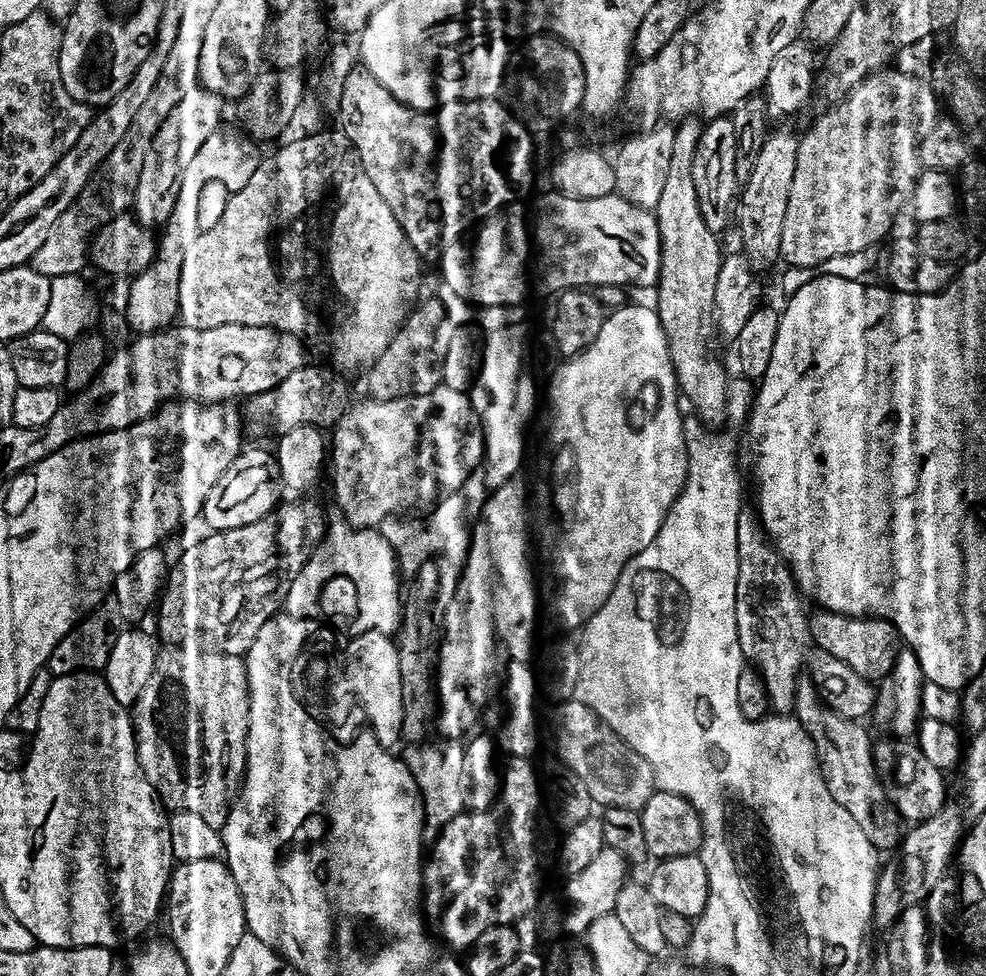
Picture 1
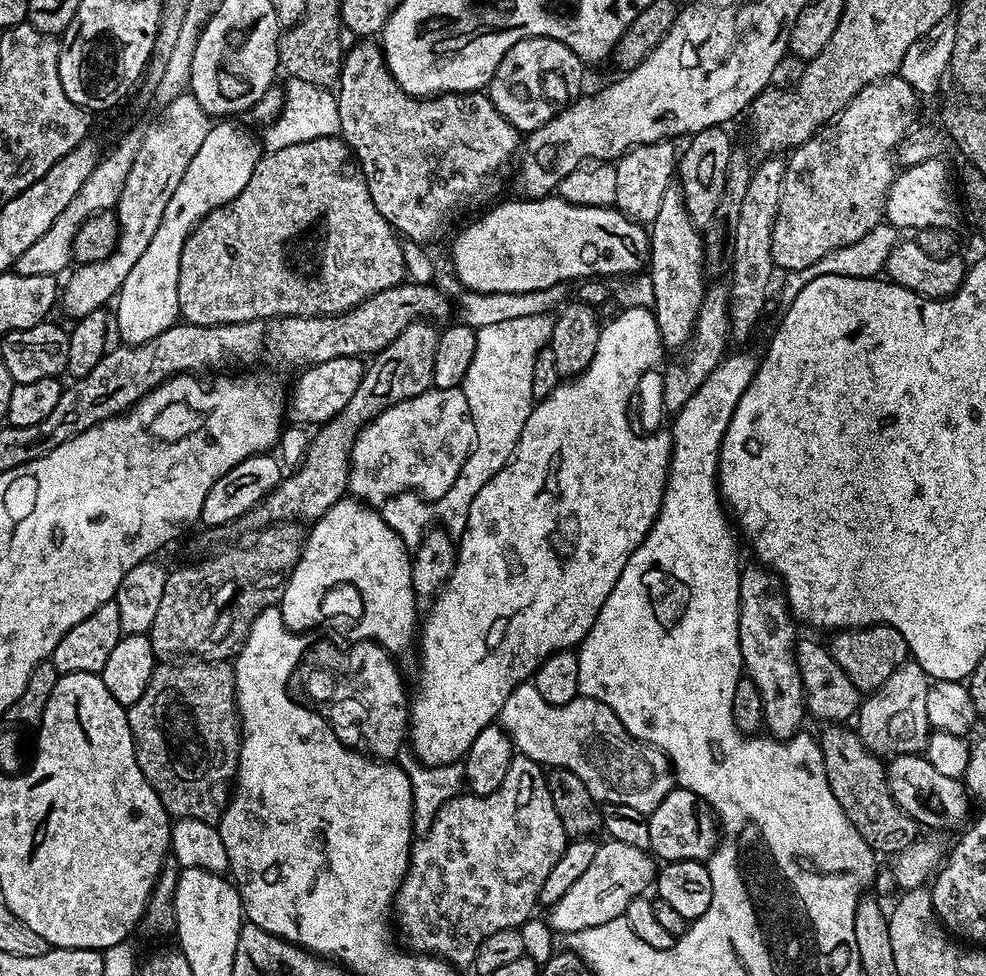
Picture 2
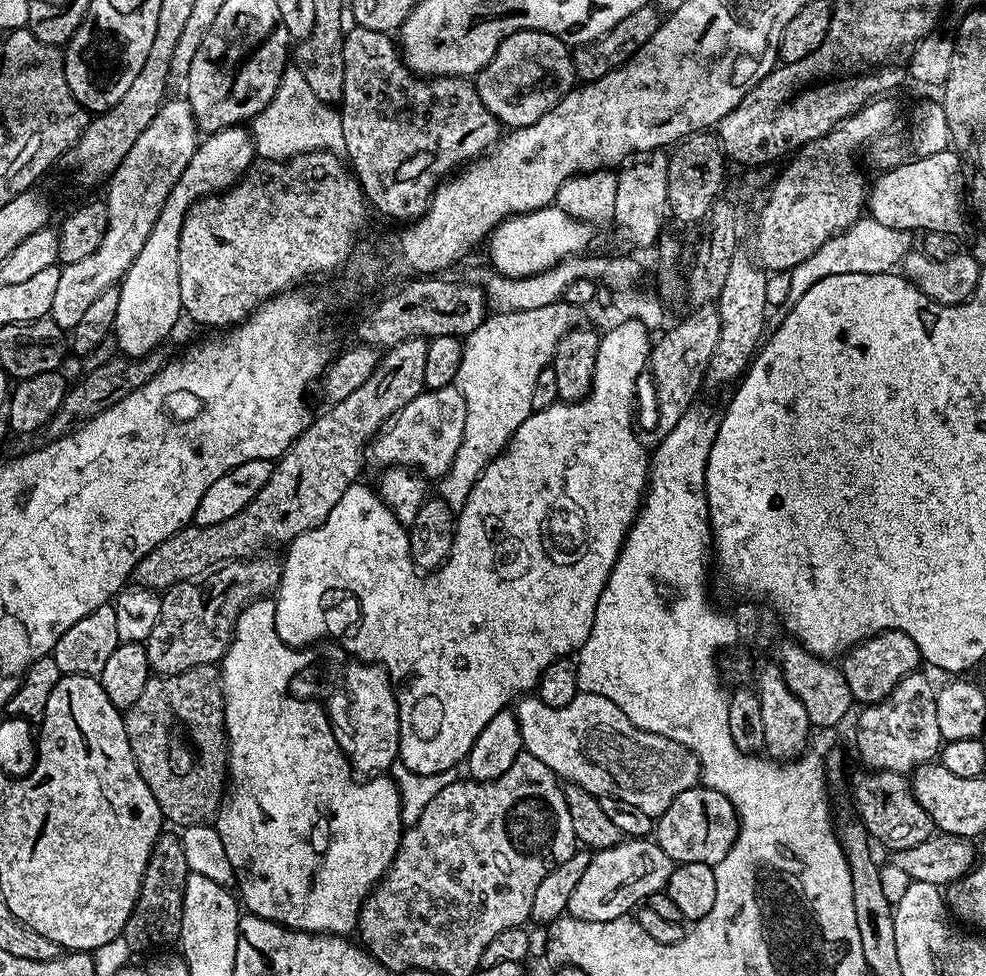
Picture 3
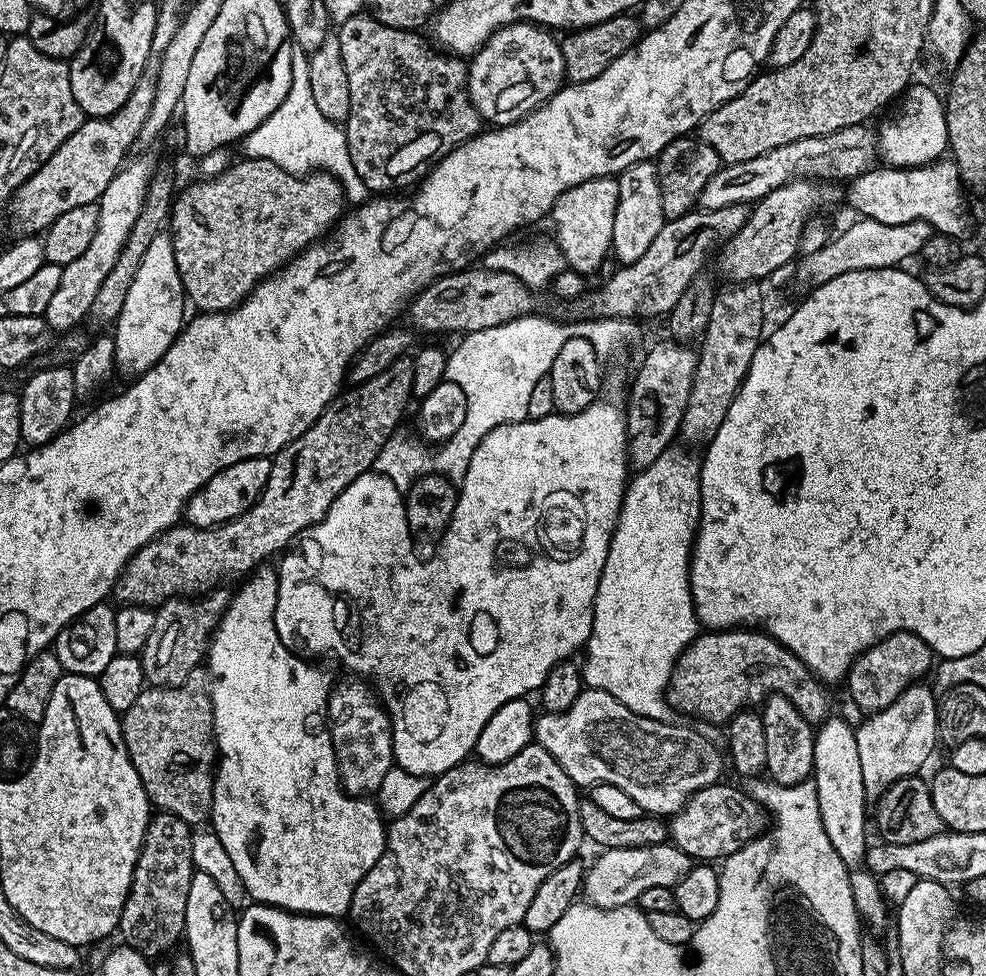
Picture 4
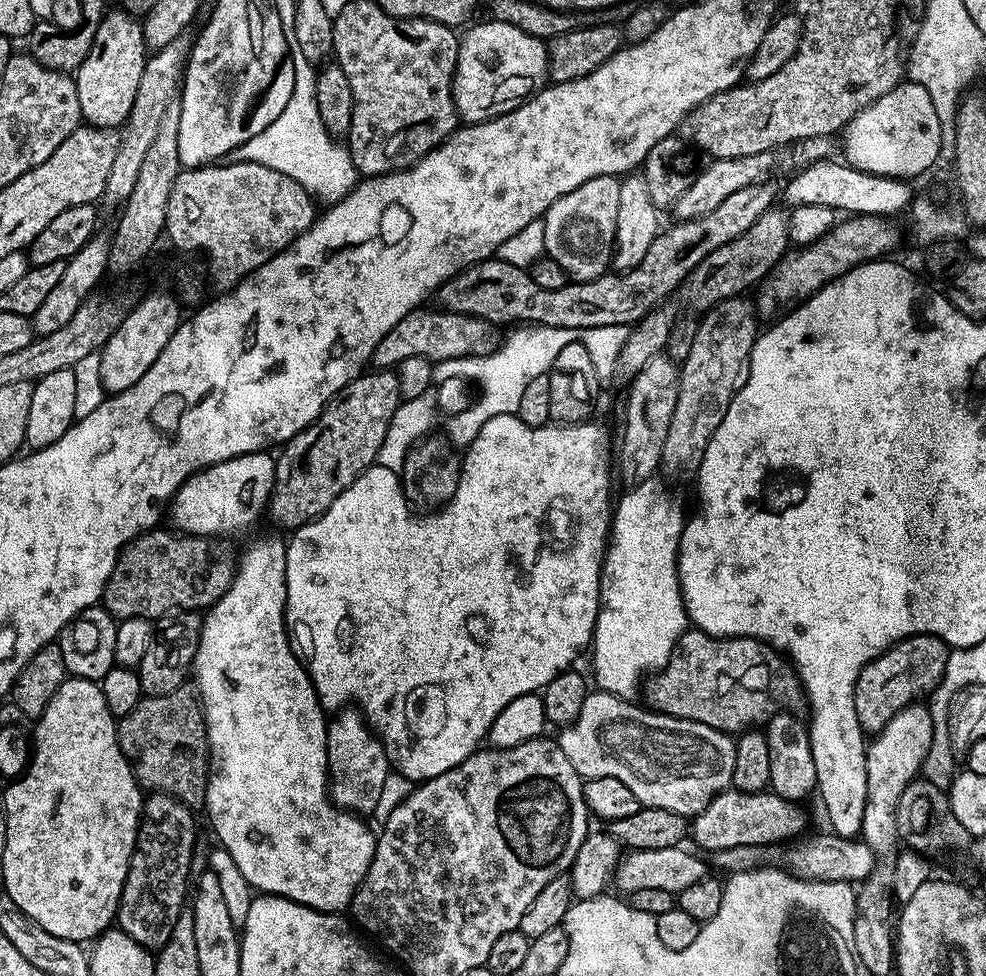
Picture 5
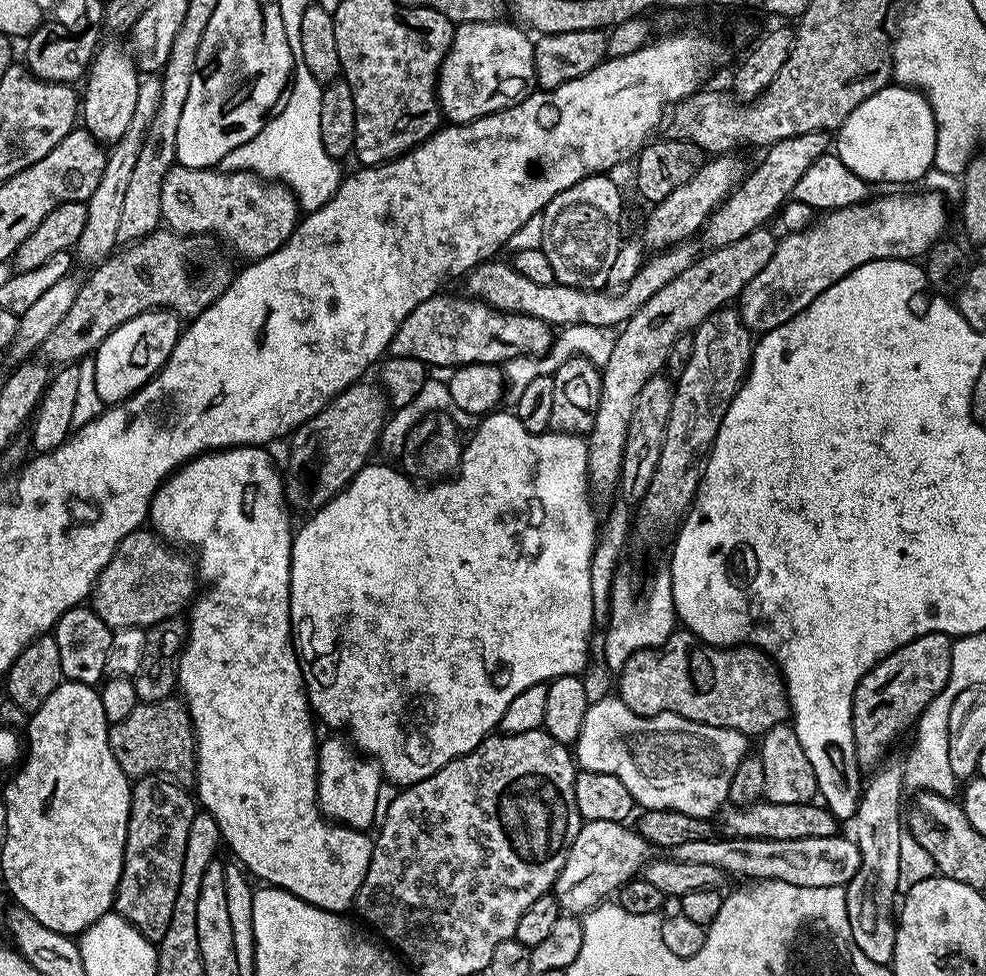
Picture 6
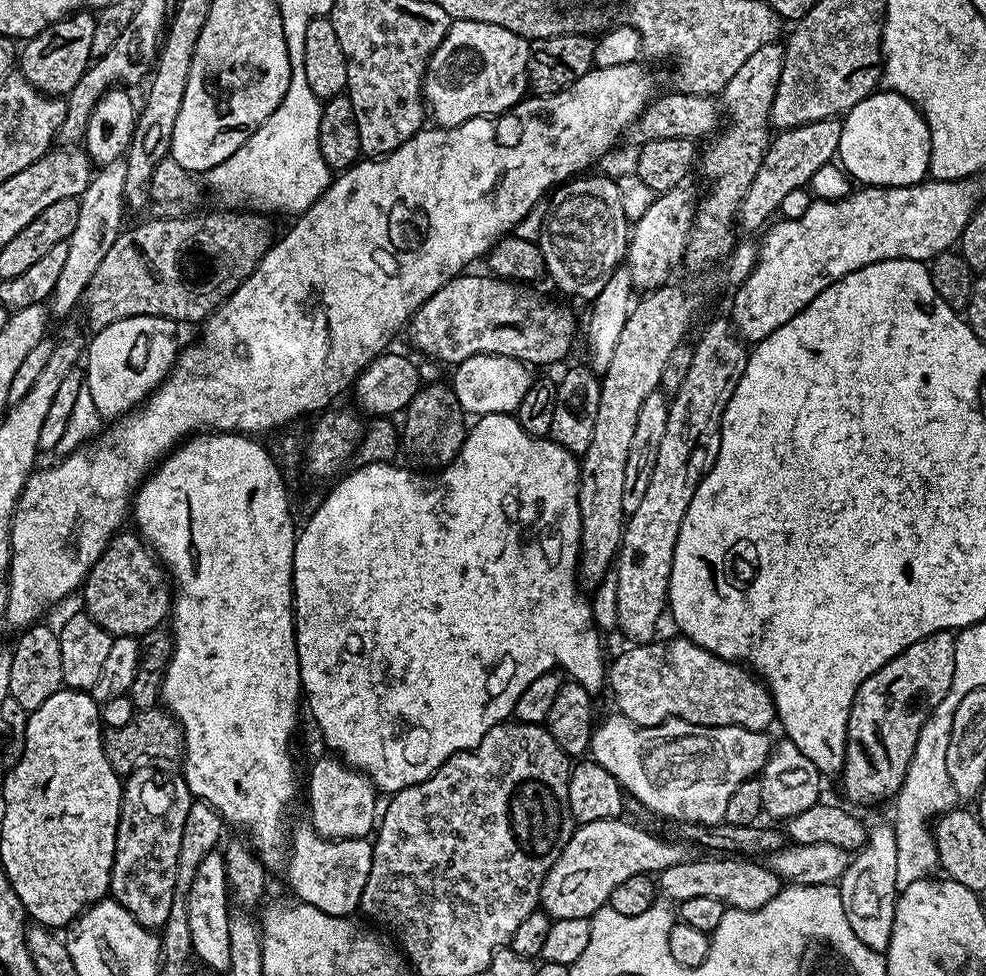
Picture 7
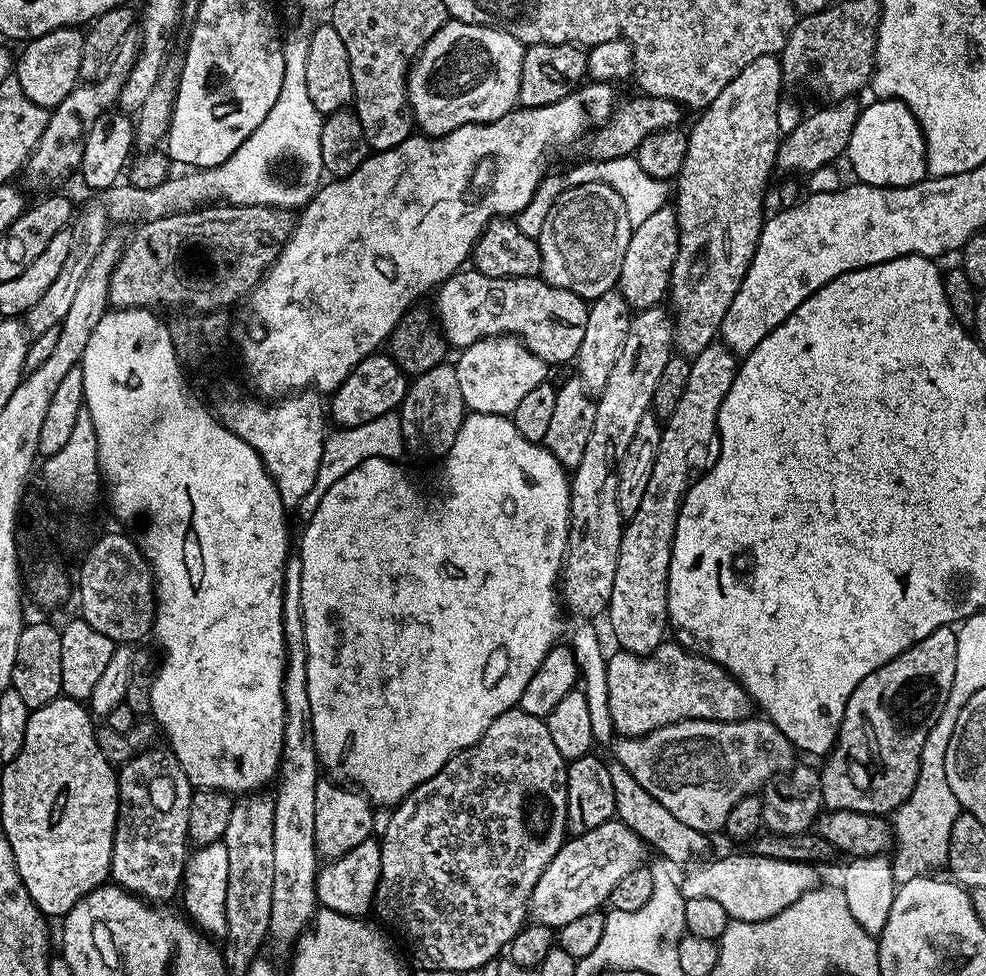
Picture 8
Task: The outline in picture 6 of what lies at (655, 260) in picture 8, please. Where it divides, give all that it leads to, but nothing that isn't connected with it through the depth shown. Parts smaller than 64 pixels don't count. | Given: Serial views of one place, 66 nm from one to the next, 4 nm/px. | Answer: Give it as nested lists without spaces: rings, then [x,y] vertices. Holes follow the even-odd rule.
[[[720,154],[707,159],[698,174],[666,198],[657,201],[651,208],[652,212],[646,220],[644,236],[645,245],[662,250],[680,244],[684,240],[693,239],[696,233],[708,220],[709,214],[727,199],[729,193],[747,175],[748,168],[732,154]]]

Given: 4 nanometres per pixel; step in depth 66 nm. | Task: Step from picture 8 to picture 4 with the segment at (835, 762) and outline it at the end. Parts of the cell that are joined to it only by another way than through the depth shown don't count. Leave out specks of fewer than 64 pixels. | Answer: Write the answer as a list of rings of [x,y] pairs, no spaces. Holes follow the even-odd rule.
[[[891,632],[885,640],[870,646],[852,663],[847,674],[848,696],[864,714],[881,712],[901,696],[912,684],[923,681],[924,675],[934,668],[934,653],[930,645],[922,642],[913,632]]]

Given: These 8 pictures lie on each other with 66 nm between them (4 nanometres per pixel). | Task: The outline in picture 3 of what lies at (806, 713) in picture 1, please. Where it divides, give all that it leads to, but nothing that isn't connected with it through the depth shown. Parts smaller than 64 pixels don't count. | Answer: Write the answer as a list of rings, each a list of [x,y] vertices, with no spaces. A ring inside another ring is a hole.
[[[863,770],[852,780],[852,804],[856,807],[859,823],[877,845],[892,848],[893,853],[918,846],[934,835],[932,819],[916,800],[909,779],[899,772]]]

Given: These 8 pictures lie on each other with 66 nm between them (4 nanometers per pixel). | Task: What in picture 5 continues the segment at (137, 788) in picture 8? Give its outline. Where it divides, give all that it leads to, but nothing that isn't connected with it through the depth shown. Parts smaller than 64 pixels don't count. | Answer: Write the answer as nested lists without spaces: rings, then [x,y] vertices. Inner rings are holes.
[[[151,793],[142,806],[142,819],[139,834],[136,836],[136,849],[132,852],[131,866],[127,868],[126,882],[123,883],[122,898],[116,911],[116,924],[119,931],[126,933],[139,945],[151,952],[157,952],[166,944],[174,924],[186,906],[190,890],[188,876],[192,874],[192,856],[196,851],[195,816],[191,809],[185,807],[176,797],[167,793]]]

